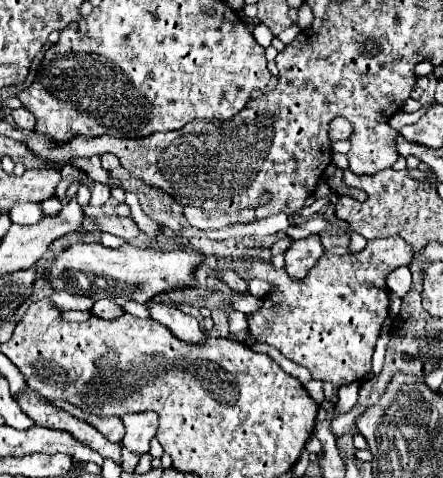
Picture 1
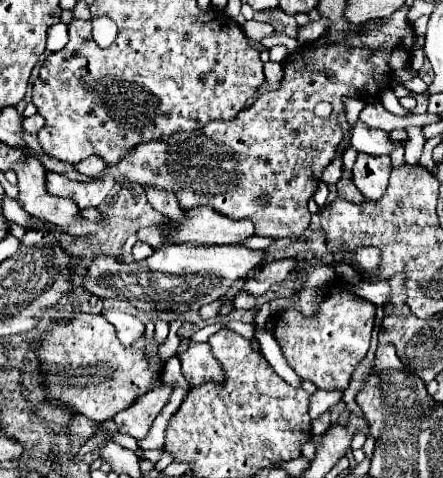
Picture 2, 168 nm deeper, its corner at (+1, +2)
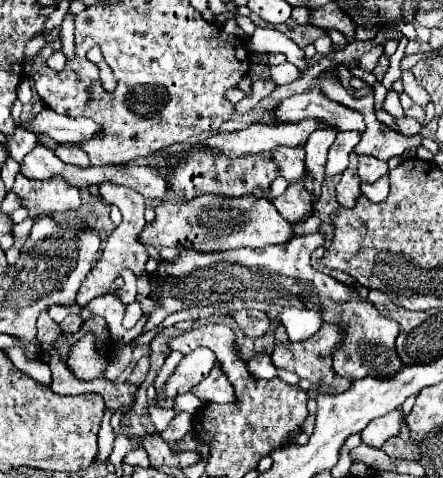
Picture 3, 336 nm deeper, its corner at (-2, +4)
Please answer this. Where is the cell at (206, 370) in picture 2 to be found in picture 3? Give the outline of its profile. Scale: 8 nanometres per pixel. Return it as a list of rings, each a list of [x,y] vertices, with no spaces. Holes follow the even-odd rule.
[[[215,364],[213,370],[209,372],[209,376],[207,376],[203,382],[199,382],[191,392],[193,392],[201,402],[215,402],[215,404],[235,402],[233,386],[231,386],[227,374],[221,370],[219,364]]]

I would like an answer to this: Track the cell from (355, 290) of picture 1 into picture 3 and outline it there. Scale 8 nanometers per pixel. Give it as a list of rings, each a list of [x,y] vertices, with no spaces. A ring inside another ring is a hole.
[[[323,324],[321,330],[315,336],[311,336],[309,340],[303,340],[303,342],[287,340],[287,344],[277,342],[271,358],[273,358],[273,364],[277,368],[295,372],[299,378],[307,378],[309,382],[319,384],[323,388],[331,388],[333,380],[337,378],[337,372],[333,370],[333,352],[343,346],[343,340],[345,340],[345,334],[341,334],[341,326]]]

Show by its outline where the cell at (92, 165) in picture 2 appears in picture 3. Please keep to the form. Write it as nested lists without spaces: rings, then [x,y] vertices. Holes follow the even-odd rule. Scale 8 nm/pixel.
[[[77,144],[59,146],[59,148],[55,150],[55,154],[57,154],[65,164],[75,164],[75,166],[81,166],[81,168],[87,168],[87,166],[89,166],[87,154],[85,154]]]

